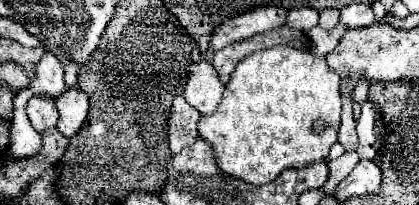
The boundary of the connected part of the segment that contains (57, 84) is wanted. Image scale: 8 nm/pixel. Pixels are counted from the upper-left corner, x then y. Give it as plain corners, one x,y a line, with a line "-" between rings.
47,52
41,62
37,64
37,80
33,82
33,88
29,90
33,96
35,94
51,94
51,96
59,96
67,90
65,84
65,70
63,64
51,54

